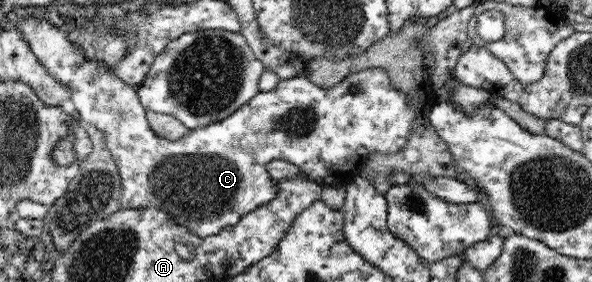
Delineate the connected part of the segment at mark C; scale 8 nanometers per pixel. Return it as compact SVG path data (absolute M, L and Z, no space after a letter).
M33 16L20 18L17 22L16 30L21 34L21 39L29 45L31 52L37 57L37 60L48 70L48 73L52 75L58 83L63 83L63 85L69 89L69 97L71 97L77 109L76 112L80 117L86 121L86 123L95 125L100 132L104 133L106 139L105 145L111 152L113 161L116 163L119 175L121 176L121 210L156 208L156 210L170 215L170 218L175 219L178 225L183 225L188 231L195 233L202 239L208 237L208 235L220 233L224 227L234 227L234 225L247 214L262 208L264 205L270 204L278 196L278 186L276 186L276 182L274 182L267 169L267 166L271 162L281 160L296 165L305 173L308 180L316 181L316 183L320 183L320 185L346 187L350 180L359 176L361 168L365 165L366 161L368 161L368 155L370 155L370 153L398 153L398 151L402 151L402 149L406 147L406 143L408 143L410 126L416 117L415 103L413 103L415 99L409 99L403 91L396 89L391 84L389 75L383 69L374 67L374 69L362 69L362 71L356 71L352 73L352 75L346 75L344 81L340 81L340 83L334 85L334 87L318 87L315 83L312 83L306 75L295 75L293 78L280 80L276 89L269 92L259 91L248 103L239 107L232 115L225 117L223 120L190 130L190 133L188 133L186 137L182 137L176 142L169 141L169 139L160 137L152 130L152 126L150 126L146 117L147 110L140 103L136 88L125 84L113 70L106 68L106 65L98 64L96 60L86 58L86 56L82 54L82 48L70 39L70 35L68 35L66 31L52 25L48 19L38 19Z

